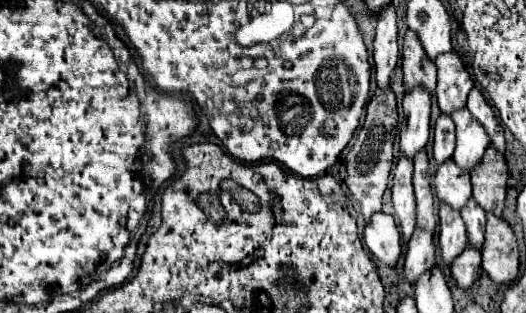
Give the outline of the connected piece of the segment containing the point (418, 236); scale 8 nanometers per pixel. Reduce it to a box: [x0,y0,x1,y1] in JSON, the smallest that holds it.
[404,229,434,285]

